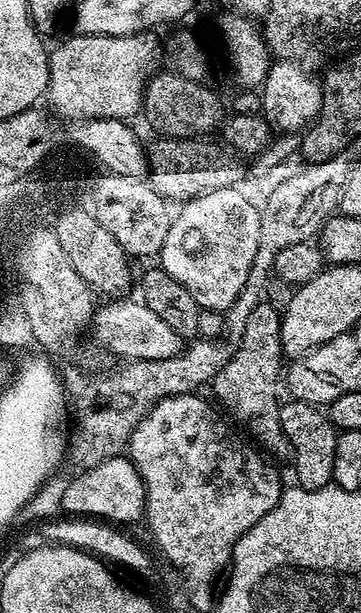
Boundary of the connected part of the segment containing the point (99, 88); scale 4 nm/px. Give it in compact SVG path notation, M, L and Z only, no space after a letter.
M77 33L70 34L65 43L60 43L55 48L51 48L48 56L48 90L46 92L47 102L52 102L52 107L64 119L72 119L68 121L80 121L90 119L122 119L131 120L131 115L141 110L144 102L144 93L126 93L126 91L134 91L134 87L138 87L138 81L142 77L144 67L148 67L148 63L154 57L154 45L158 42L157 36L152 33L137 33L136 41L134 34L132 41L130 35L126 35L126 41L118 41L118 36L104 35L80 35Z

